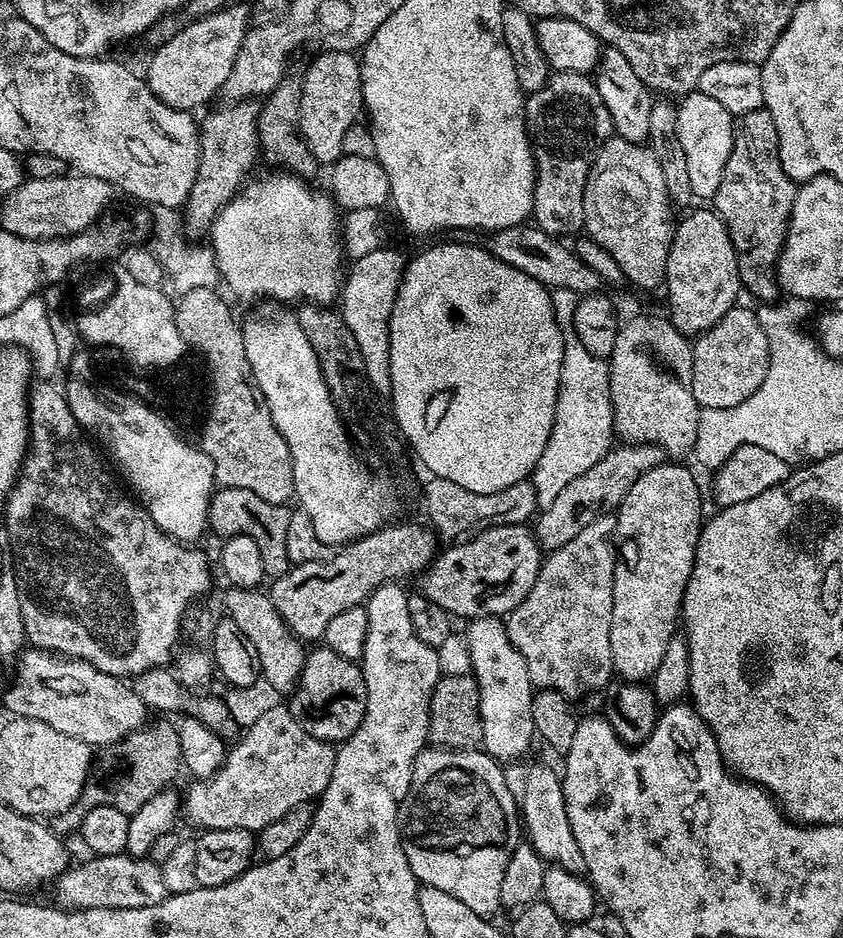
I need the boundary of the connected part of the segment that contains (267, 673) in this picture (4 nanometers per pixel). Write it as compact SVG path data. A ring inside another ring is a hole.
M229 587L227 591L224 596L227 619L233 620L238 625L238 630L242 630L242 634L246 634L246 638L250 638L250 643L254 645L263 683L268 683L270 687L285 694L291 693L300 683L300 675L304 669L305 641L299 640L290 630L290 626L286 626L282 614L278 614L267 591L260 588L233 587Z

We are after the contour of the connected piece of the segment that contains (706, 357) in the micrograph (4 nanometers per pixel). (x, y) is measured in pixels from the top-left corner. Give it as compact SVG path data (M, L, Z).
M737 306L710 330L700 333L692 344L692 393L701 409L729 408L746 402L766 378L768 339L759 315Z

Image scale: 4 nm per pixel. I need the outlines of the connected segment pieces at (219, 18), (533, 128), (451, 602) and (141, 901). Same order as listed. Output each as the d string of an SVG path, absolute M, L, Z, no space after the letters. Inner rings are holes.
M234 2L232 5L230 5L229 8L223 8L222 10L218 10L217 12L212 12L208 16L201 16L199 18L193 19L191 21L193 24L188 24L185 26L185 28L183 25L183 27L176 31L170 39L163 41L163 43L159 45L161 48L153 54L152 61L150 61L148 64L148 72L146 71L148 88L151 90L151 92L153 92L153 94L158 97L158 99L161 100L162 103L168 104L171 108L197 110L196 108L201 107L200 109L203 109L205 107L205 105L203 106L203 104L206 103L207 100L215 94L215 92L219 93L221 89L223 89L226 78L230 76L230 70L234 66L234 60L238 58L238 50L242 46L242 42L246 38L248 29L250 27L250 21L248 21L248 12L250 16L249 5L247 8L246 5L240 4L240 2Z
M557 72L549 75L542 90L527 97L524 114L538 169L531 219L546 234L575 237L584 232L584 191L592 163L598 150L613 135L610 110L606 110L606 102L602 102L588 76Z
M528 524L494 526L439 553L419 577L419 591L452 618L507 617L530 594L540 573L542 549Z
M124 852L92 856L85 864L70 866L54 881L55 903L65 910L105 908L106 910L142 910L142 906L158 906L170 895L164 887L162 870L151 858L130 856Z

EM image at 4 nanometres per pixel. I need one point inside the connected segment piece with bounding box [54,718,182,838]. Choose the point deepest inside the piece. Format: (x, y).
(127, 774)

